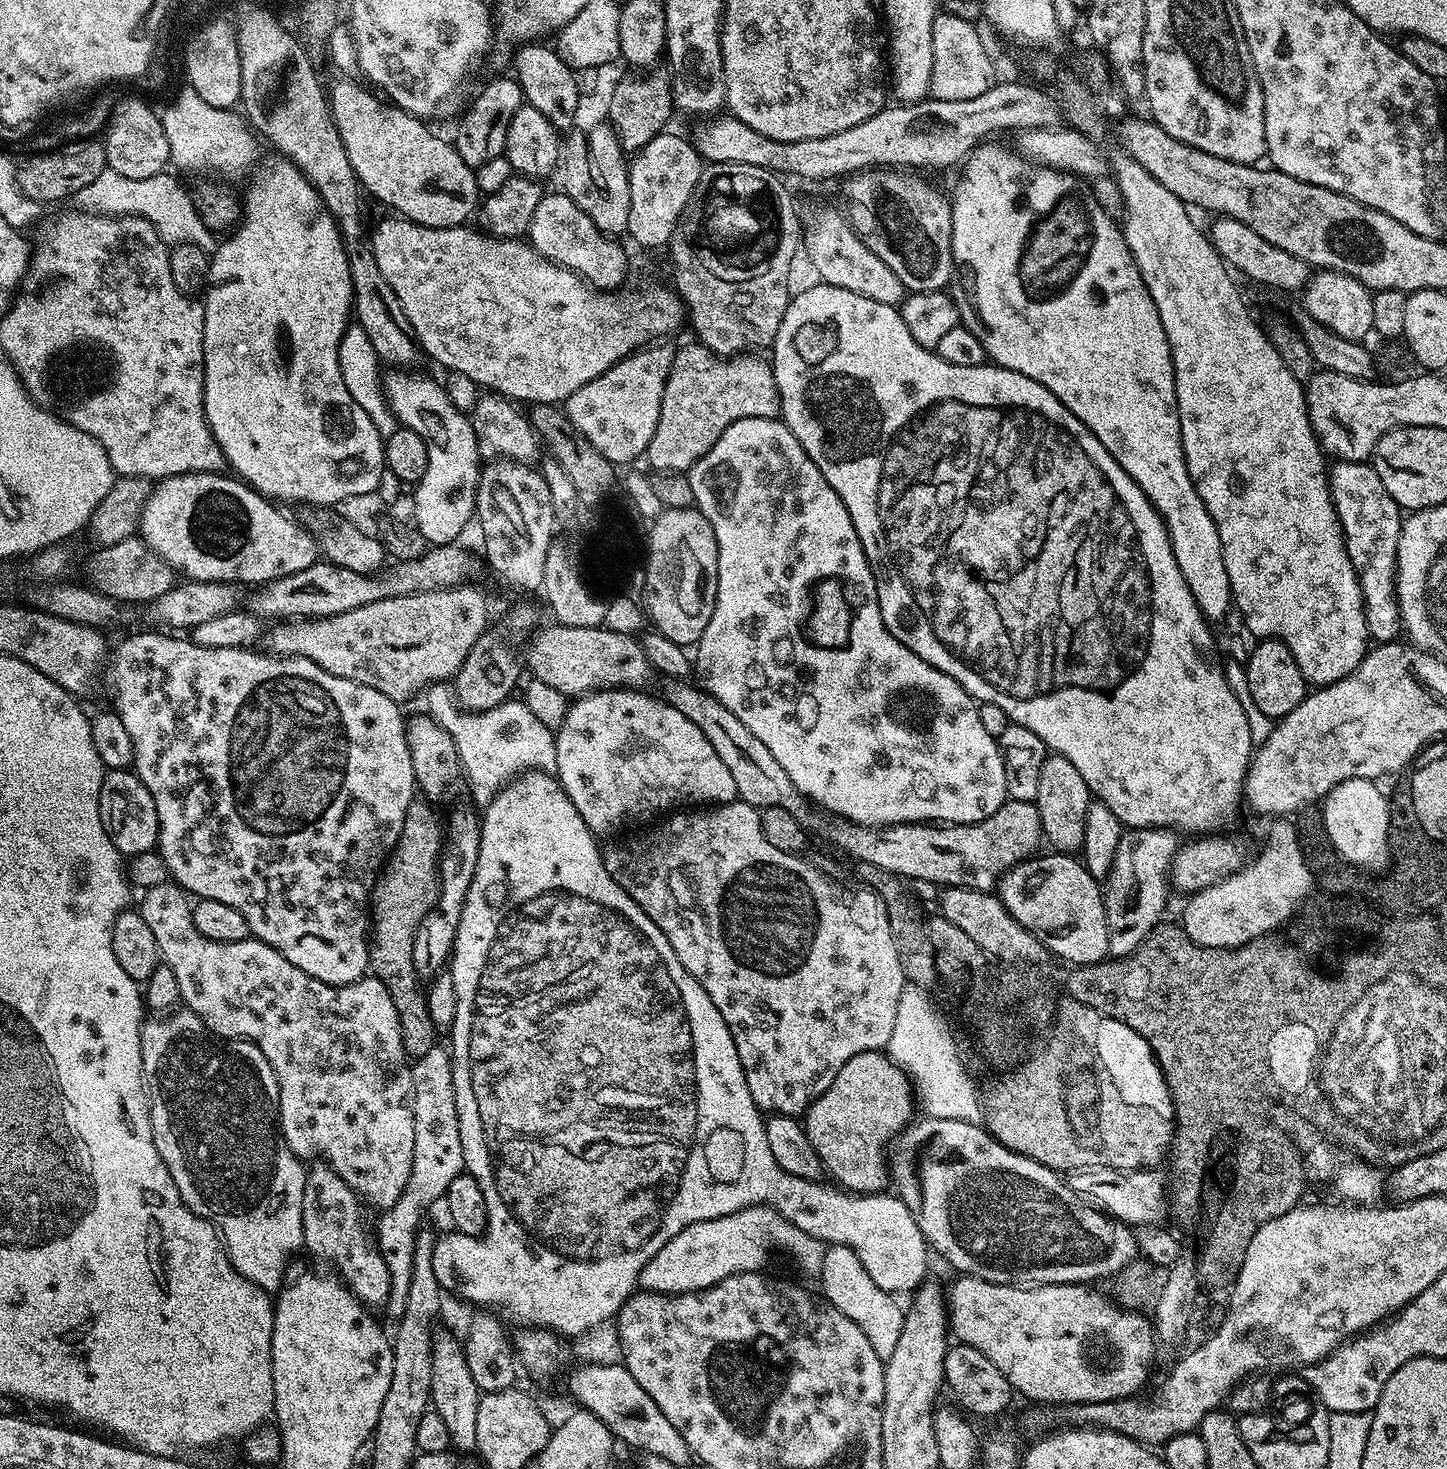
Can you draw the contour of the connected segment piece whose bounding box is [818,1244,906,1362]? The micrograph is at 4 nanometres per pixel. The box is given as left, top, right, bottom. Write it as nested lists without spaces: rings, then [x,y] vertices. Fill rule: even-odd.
[[[829,1244],[825,1247],[818,1280],[824,1287],[823,1299],[842,1314],[846,1314],[846,1318],[850,1318],[850,1322],[854,1322],[854,1326],[858,1326],[858,1330],[866,1334],[870,1346],[874,1346],[874,1354],[887,1362],[890,1354],[894,1354],[894,1346],[898,1346],[898,1338],[902,1335],[905,1305],[900,1305],[896,1301],[899,1299],[893,1293],[882,1290],[882,1286],[878,1286],[878,1282],[874,1282],[874,1278],[866,1274],[866,1266],[862,1266],[858,1254],[854,1254],[852,1248],[841,1244]]]

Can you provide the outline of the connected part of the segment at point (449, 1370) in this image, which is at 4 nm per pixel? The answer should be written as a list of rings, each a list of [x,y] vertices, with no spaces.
[[[443,1330],[437,1331],[432,1338],[430,1390],[432,1391],[431,1407],[438,1414],[438,1418],[442,1418],[442,1422],[445,1423],[446,1430],[450,1433],[452,1448],[457,1453],[475,1453],[478,1438],[478,1406],[482,1393],[471,1377],[463,1343],[459,1339],[456,1341],[450,1333]]]

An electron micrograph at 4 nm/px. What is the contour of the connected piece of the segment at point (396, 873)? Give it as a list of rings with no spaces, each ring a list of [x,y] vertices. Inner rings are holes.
[[[413,798],[406,810],[406,822],[402,822],[402,834],[398,834],[398,842],[392,855],[384,862],[376,884],[372,888],[370,901],[370,943],[368,946],[368,962],[371,975],[390,990],[390,998],[394,1002],[394,1010],[398,1010],[398,1026],[402,1026],[402,1046],[404,1053],[413,1061],[422,1058],[431,1048],[437,1047],[438,1033],[434,1018],[430,1018],[428,997],[425,985],[414,968],[414,940],[422,920],[430,914],[430,910],[438,902],[440,893],[440,862],[446,843],[446,824],[429,801]]]

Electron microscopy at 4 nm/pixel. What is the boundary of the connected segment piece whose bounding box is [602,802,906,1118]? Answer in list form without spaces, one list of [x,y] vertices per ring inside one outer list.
[[[743,802],[704,806],[699,810],[680,810],[656,822],[661,824],[653,823],[653,828],[644,837],[628,836],[625,840],[613,839],[608,842],[613,844],[605,843],[602,855],[606,870],[612,875],[614,882],[618,882],[618,886],[622,886],[622,890],[626,890],[626,894],[630,894],[634,902],[638,902],[650,922],[654,922],[654,926],[658,926],[658,930],[666,934],[674,954],[678,954],[678,962],[682,962],[684,969],[699,982],[702,990],[710,994],[710,1002],[718,1006],[718,1014],[722,1014],[722,1022],[726,1022],[734,1038],[734,1046],[746,1074],[746,1086],[750,1086],[750,1098],[754,1098],[756,1107],[764,1114],[800,1118],[822,1093],[830,1090],[830,1082],[838,1078],[838,1070],[842,1070],[842,1066],[846,1066],[846,1062],[850,1062],[854,1054],[887,1049],[890,1034],[894,1034],[898,998],[902,998],[906,981],[902,962],[898,962],[894,934],[890,934],[890,918],[887,917],[883,898],[865,886],[856,886],[851,892],[836,884],[840,882],[825,876],[807,859],[803,860],[803,855],[783,853],[777,847],[770,846],[763,836],[760,815],[757,809]]]

